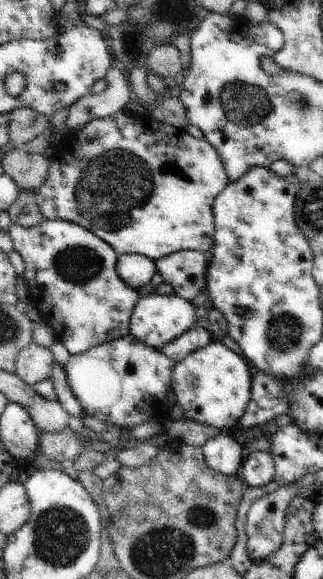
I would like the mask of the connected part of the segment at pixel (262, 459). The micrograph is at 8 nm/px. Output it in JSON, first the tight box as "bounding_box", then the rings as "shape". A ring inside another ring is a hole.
{"bounding_box":[239,452,275,487],"shape":[[[251,452],[244,458],[239,475],[248,487],[267,486],[275,474],[275,462],[268,452]]]}

